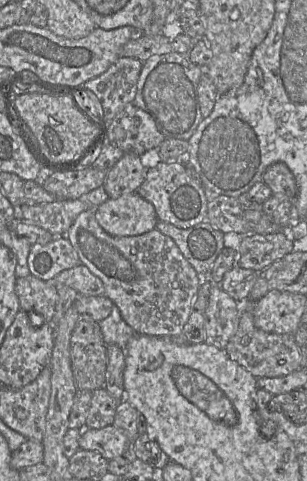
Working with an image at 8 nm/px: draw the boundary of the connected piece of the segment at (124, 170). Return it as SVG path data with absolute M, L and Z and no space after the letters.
M125 153L107 172L103 187L109 198L137 192L146 175L141 157Z

